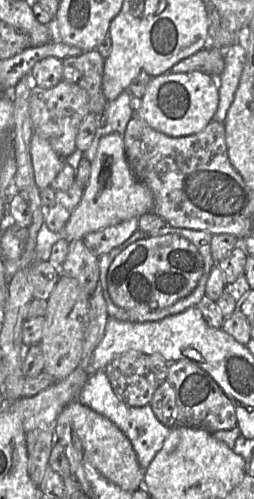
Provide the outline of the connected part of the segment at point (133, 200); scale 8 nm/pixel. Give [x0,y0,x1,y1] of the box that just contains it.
[59,133,154,242]

